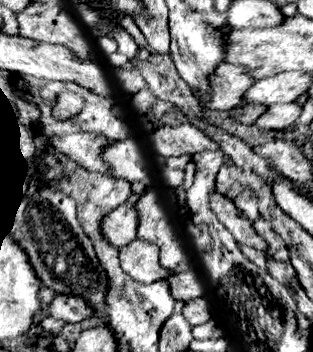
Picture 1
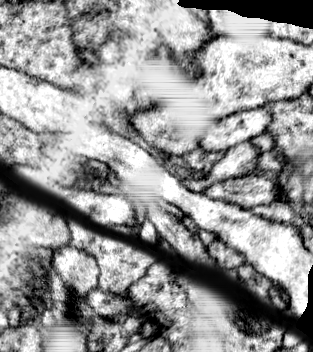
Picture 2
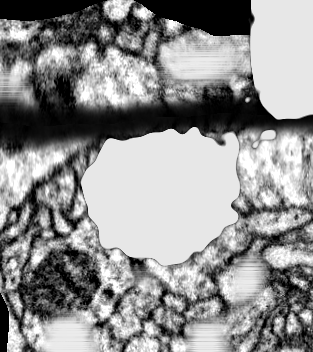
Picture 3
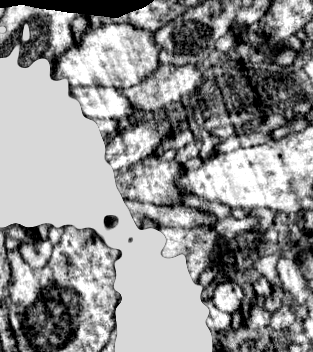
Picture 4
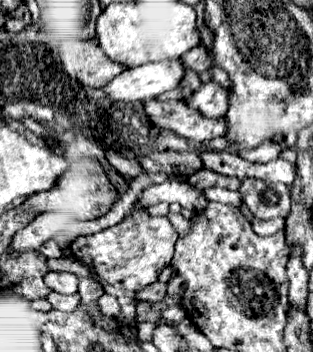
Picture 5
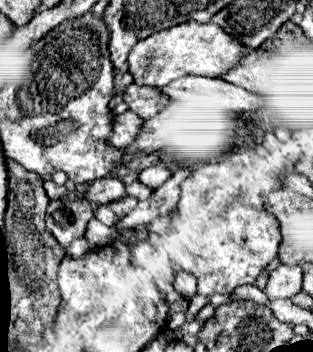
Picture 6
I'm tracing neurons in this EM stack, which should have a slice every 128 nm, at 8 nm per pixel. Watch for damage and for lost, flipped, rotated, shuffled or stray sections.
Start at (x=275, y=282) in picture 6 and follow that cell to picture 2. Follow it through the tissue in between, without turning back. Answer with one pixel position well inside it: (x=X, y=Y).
(x=78, y=271)

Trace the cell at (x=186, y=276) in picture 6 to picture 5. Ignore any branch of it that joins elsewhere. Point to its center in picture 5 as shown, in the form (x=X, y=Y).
(x=154, y=293)

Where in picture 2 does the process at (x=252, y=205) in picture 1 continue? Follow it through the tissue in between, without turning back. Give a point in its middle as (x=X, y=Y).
(x=225, y=260)

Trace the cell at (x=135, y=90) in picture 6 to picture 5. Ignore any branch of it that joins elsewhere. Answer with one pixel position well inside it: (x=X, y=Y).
(x=189, y=82)

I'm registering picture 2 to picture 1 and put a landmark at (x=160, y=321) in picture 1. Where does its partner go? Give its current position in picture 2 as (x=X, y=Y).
(x=99, y=334)

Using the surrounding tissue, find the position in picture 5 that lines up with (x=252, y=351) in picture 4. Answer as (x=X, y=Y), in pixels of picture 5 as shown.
(x=44, y=328)

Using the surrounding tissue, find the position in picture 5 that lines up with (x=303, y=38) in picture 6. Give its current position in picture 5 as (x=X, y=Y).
(x=25, y=18)

